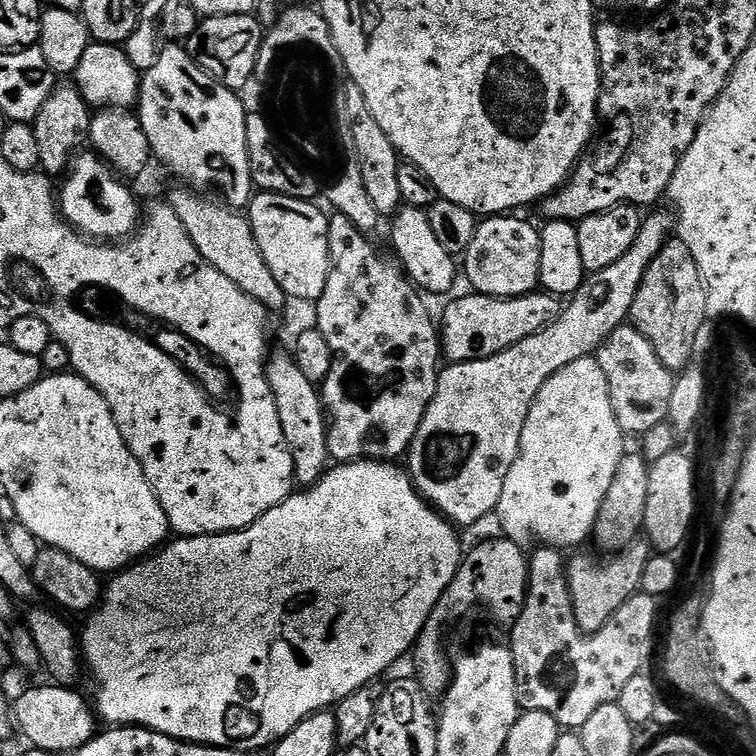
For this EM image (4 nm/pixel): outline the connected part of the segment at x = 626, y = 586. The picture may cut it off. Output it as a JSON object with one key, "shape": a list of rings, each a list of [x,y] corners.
{"shape":[[[637,540],[629,544],[618,555],[609,557],[605,563],[582,554],[567,563],[568,588],[572,594],[572,606],[575,610],[575,620],[585,635],[592,635],[607,627],[610,618],[625,603],[629,597],[641,589],[641,578],[646,564],[651,558],[652,548],[647,541]]]}

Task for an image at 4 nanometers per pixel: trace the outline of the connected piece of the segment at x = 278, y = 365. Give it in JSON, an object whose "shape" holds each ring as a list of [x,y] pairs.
{"shape":[[[284,348],[267,353],[264,377],[274,394],[274,406],[278,406],[278,422],[282,422],[282,434],[290,450],[290,458],[294,458],[295,483],[300,486],[314,486],[330,467],[328,421],[321,393],[317,385],[302,374],[293,353]]]}

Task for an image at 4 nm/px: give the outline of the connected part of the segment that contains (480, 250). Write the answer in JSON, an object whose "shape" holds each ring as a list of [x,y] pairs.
{"shape":[[[501,214],[488,219],[476,229],[474,242],[470,242],[468,251],[462,257],[462,272],[468,275],[475,291],[482,296],[527,296],[537,291],[540,283],[540,233],[537,225],[519,220],[516,214]]]}

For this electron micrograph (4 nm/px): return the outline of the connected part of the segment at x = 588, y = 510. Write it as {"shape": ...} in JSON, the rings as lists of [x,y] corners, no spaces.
{"shape":[[[587,356],[555,372],[534,398],[526,426],[522,426],[518,458],[514,458],[510,474],[506,474],[502,498],[498,498],[494,513],[495,519],[500,519],[499,531],[521,546],[528,546],[533,536],[541,545],[557,550],[576,548],[587,536],[589,539],[596,527],[602,498],[606,498],[620,459],[626,454],[624,440],[626,434],[618,426],[618,418],[614,418],[606,374],[602,374],[602,366],[595,358]]]}

